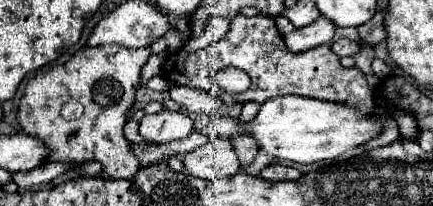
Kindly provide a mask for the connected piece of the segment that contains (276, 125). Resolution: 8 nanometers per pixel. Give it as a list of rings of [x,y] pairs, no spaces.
[[[279,96],[279,98],[271,98],[267,100],[259,114],[255,116],[255,120],[251,122],[233,122],[233,118],[213,118],[207,122],[207,126],[203,126],[201,130],[205,136],[209,138],[235,138],[243,132],[251,132],[251,136],[259,142],[259,148],[275,158],[287,158],[299,164],[313,164],[313,162],[321,162],[321,160],[333,160],[339,154],[357,148],[373,138],[377,138],[383,132],[383,124],[379,120],[375,120],[373,116],[361,116],[359,110],[349,108],[349,104],[329,104],[325,100],[313,100],[313,98],[303,98],[303,96]]]

